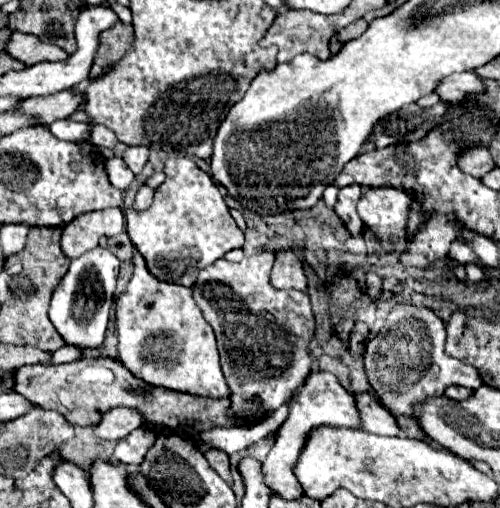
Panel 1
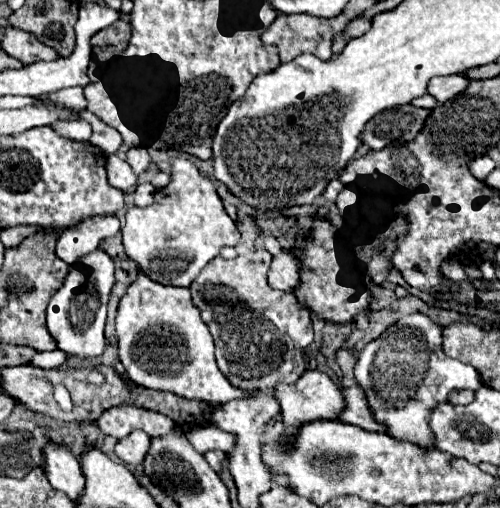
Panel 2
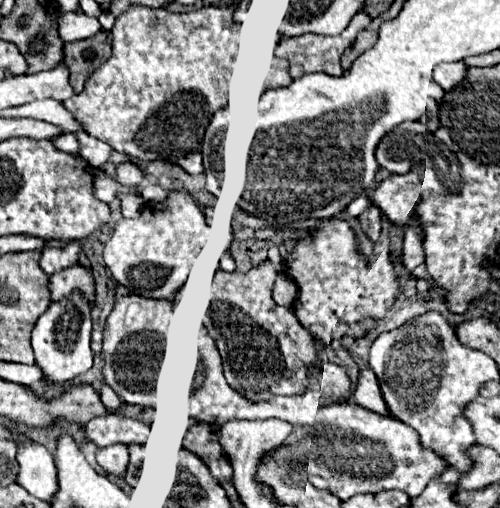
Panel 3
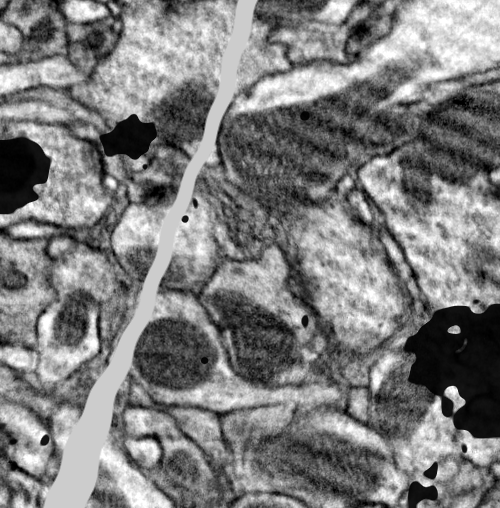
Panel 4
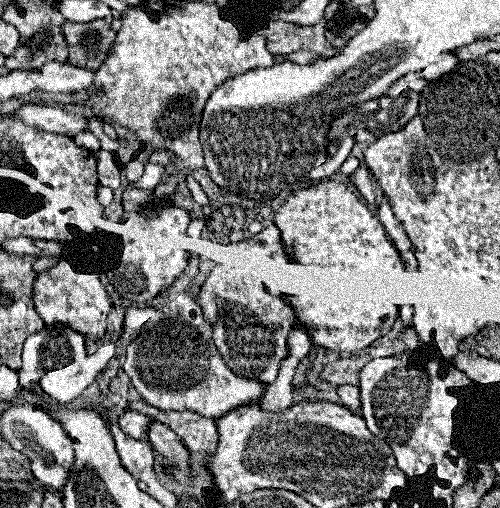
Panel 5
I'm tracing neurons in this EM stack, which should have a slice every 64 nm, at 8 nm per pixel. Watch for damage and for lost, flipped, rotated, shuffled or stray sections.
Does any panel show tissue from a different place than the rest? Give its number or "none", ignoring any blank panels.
none

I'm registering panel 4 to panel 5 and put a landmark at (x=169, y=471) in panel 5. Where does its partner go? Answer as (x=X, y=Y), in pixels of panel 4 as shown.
(x=175, y=466)

